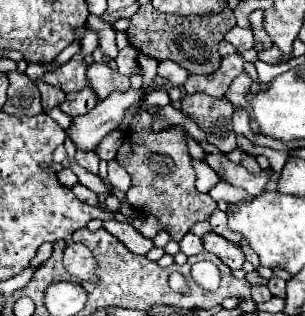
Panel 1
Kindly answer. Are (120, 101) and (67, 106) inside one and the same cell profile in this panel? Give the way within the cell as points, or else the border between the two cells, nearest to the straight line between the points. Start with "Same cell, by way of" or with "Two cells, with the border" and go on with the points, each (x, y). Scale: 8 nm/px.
Two cells, with the border (72, 118), (77, 118), (88, 114), (88, 112), (91, 112), (96, 107), (96, 104), (99, 102), (99, 100)

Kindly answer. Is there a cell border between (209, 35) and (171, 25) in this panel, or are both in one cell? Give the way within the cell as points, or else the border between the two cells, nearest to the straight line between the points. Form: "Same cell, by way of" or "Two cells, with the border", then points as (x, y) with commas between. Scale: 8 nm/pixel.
Same cell, by way of (190, 30)

